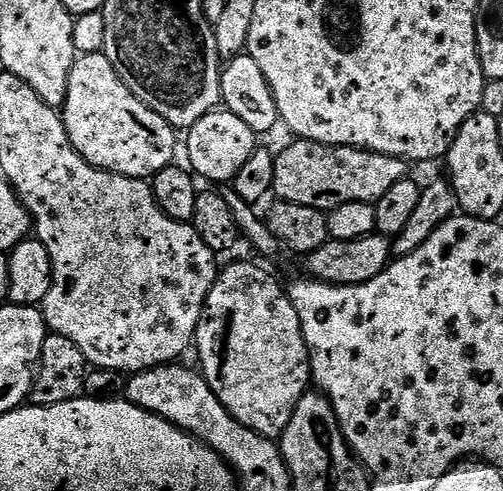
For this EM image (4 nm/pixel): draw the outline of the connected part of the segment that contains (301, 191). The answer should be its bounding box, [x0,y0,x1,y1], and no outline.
[274,139,408,212]

